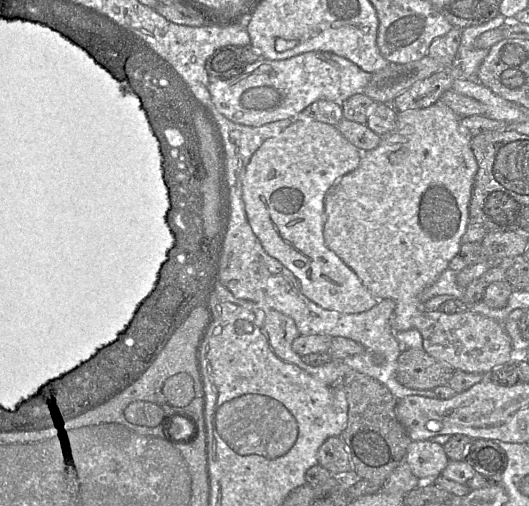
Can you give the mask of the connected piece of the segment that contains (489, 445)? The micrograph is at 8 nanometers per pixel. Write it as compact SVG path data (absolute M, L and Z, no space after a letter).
M474 439L467 450L465 461L476 473L501 478L507 466L504 450L492 440Z

